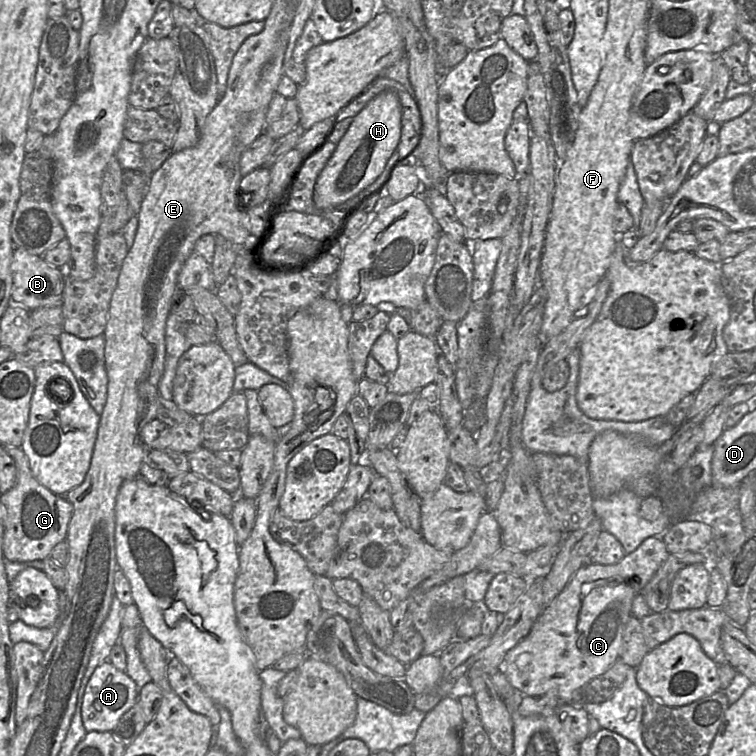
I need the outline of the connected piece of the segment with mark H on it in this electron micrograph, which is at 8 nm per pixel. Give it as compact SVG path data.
M384 91L372 99L354 117L346 134L317 178L313 201L324 210L346 202L371 185L382 173L396 151L401 137L402 105L393 91Z

